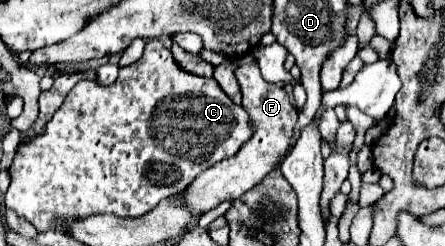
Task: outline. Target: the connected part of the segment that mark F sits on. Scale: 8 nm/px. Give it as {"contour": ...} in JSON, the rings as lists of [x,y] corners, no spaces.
{"contour":[[[255,62],[249,66],[239,66],[235,70],[235,76],[243,92],[243,108],[249,114],[253,136],[239,148],[235,156],[221,160],[219,164],[215,164],[215,168],[203,172],[193,180],[191,186],[187,186],[187,204],[195,212],[207,212],[225,200],[237,200],[239,196],[243,196],[247,190],[257,186],[271,170],[275,170],[279,160],[287,156],[287,150],[291,148],[293,130],[299,114],[293,100],[293,86],[285,82],[265,82]]]}

